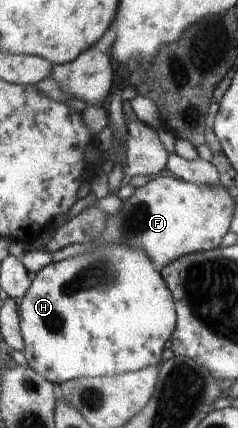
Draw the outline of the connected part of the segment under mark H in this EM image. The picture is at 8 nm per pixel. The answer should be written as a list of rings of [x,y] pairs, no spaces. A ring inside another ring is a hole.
[[[102,245],[89,251],[87,254],[79,255],[64,261],[52,262],[36,273],[36,278],[31,281],[26,295],[18,301],[19,328],[23,339],[23,350],[28,367],[32,368],[38,375],[46,381],[57,383],[69,382],[73,379],[83,377],[112,377],[115,375],[137,372],[148,366],[158,367],[165,350],[164,345],[174,333],[177,326],[177,315],[174,309],[174,300],[162,281],[162,276],[147,255],[135,247],[124,247],[121,245]]]

